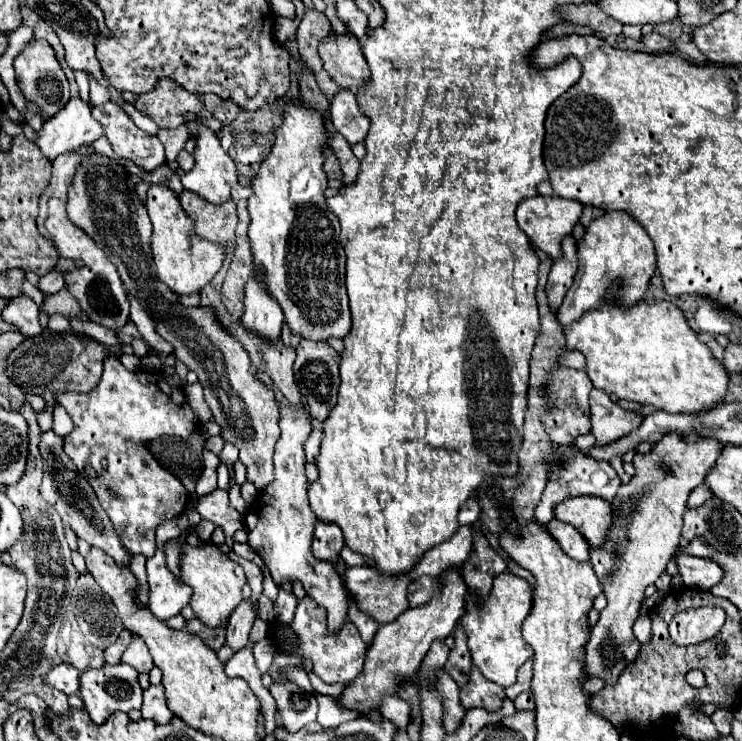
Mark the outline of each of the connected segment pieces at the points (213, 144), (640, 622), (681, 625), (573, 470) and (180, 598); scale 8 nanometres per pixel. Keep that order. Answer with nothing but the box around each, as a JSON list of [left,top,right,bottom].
[[182,114,236,204],[634,602,650,644],[669,606,726,646],[534,446,622,524],[146,546,190,620]]

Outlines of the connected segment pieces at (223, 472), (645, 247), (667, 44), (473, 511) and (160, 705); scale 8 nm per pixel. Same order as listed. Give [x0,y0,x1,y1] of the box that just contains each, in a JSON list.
[[217,463,230,491],[558,212,656,326],[642,32,674,52],[458,498,480,526],[142,686,174,724]]

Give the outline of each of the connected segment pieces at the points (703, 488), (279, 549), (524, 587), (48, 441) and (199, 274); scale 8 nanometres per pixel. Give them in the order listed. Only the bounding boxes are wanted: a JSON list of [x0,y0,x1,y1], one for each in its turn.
[[688,483,713,508],[246,406,348,632],[460,572,532,686],[38,434,130,564],[146,184,226,296]]

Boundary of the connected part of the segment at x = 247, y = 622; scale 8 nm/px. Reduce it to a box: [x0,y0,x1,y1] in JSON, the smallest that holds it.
[226,600,256,652]

